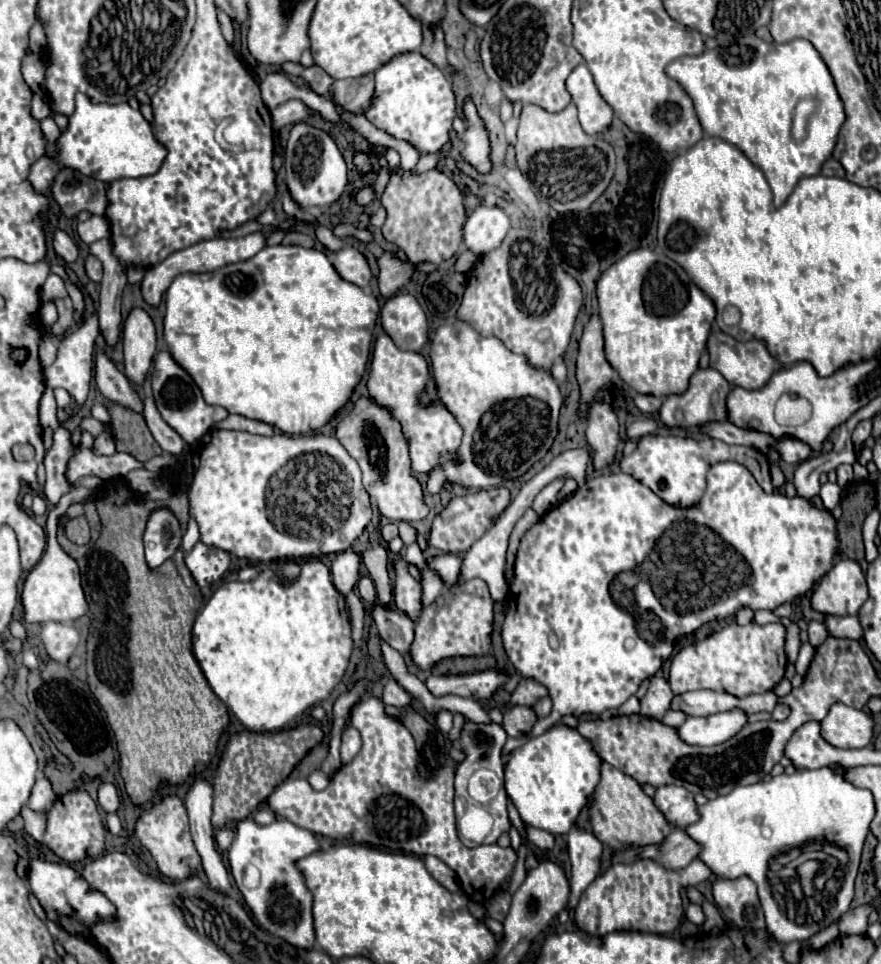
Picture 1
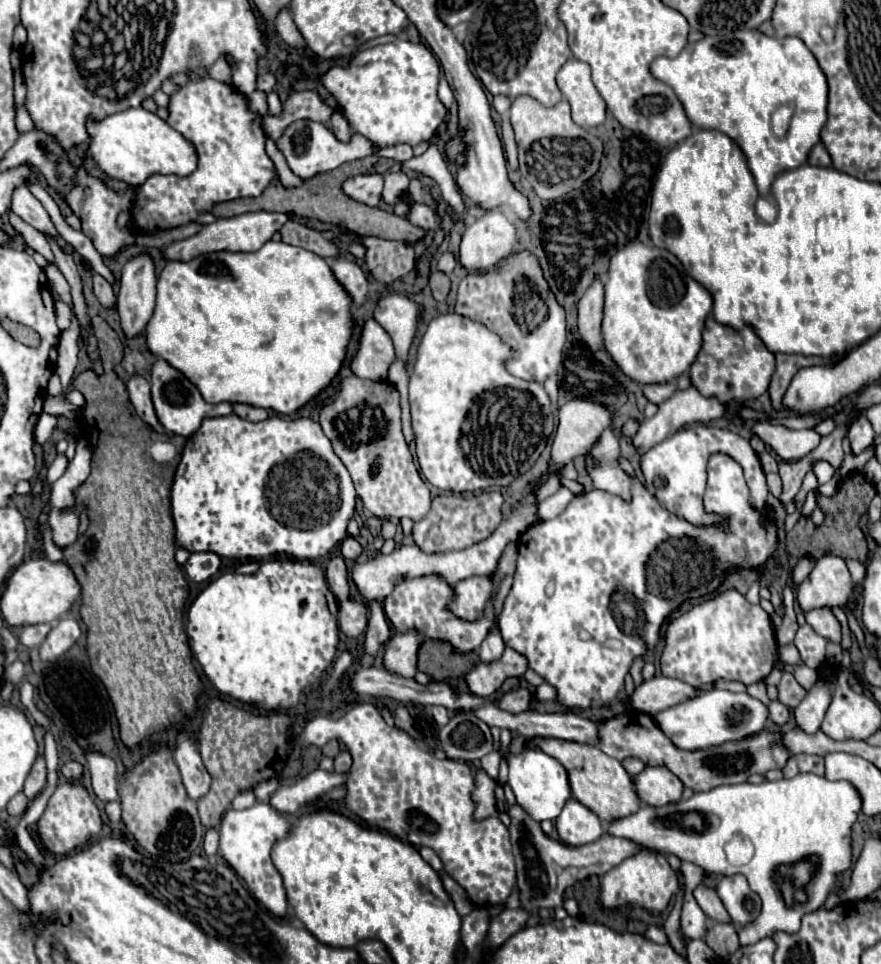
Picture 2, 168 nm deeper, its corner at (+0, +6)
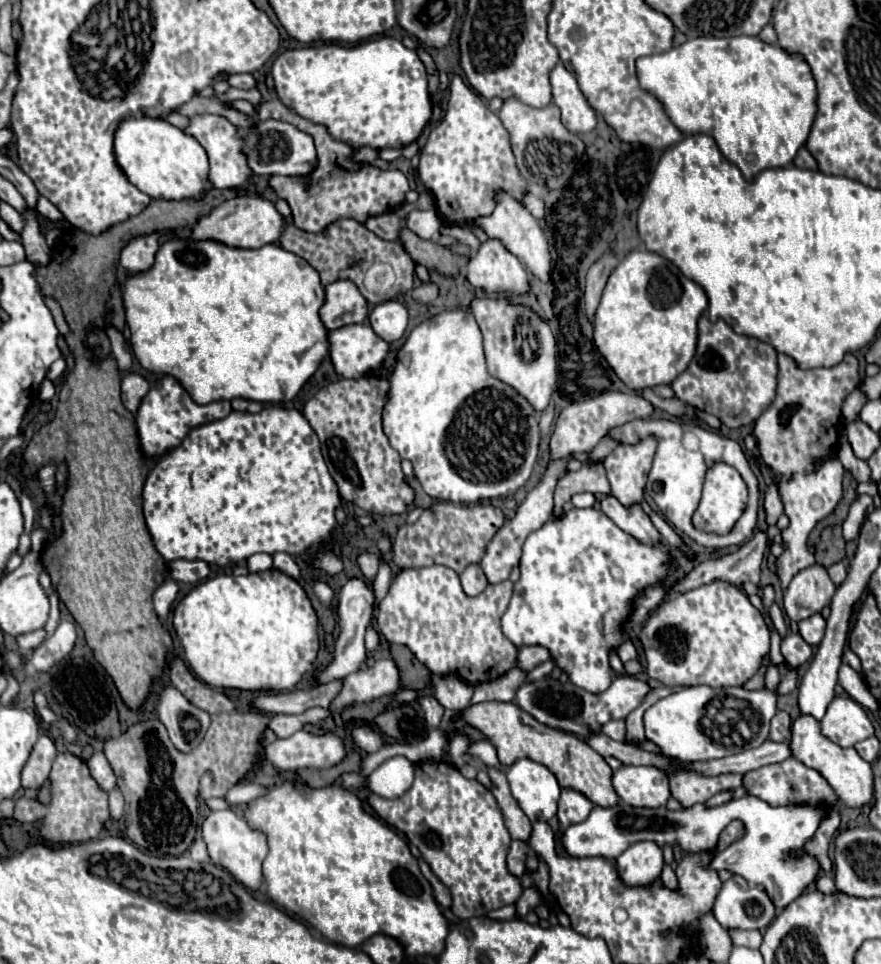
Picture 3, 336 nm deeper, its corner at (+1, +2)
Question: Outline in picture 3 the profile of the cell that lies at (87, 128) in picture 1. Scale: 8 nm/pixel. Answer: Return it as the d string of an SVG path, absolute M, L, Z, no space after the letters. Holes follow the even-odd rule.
M128 118L114 134L114 156L124 176L150 198L182 200L198 198L206 186L208 156L206 150L180 128L164 118Z

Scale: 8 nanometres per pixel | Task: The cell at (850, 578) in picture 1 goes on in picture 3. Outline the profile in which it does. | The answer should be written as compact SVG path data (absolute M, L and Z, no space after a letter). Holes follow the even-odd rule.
M824 566L800 570L784 592L784 610L790 620L804 620L830 604L836 592L834 582Z

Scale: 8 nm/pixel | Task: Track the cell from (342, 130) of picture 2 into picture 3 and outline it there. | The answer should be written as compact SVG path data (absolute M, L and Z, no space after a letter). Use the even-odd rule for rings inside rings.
M362 146L362 148L354 148L352 152L352 158L354 162L362 162L362 164L372 164L376 160L376 150L374 148L368 148L368 146Z

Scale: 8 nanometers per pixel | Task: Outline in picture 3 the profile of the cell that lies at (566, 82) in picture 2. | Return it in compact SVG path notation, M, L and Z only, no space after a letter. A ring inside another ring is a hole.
M558 64L550 74L554 102L562 110L562 122L570 132L590 132L596 126L596 110L582 94L576 76Z

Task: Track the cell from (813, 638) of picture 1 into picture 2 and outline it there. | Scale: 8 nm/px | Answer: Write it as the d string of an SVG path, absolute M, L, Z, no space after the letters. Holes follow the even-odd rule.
M801 626L793 638L793 644L797 646L801 660L809 666L809 668L819 668L825 662L825 650L827 650L827 640L819 638L819 634L815 634L811 630L811 626Z

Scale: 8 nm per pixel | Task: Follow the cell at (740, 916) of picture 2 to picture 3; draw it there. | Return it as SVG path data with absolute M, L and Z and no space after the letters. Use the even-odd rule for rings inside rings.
M732 876L722 884L712 912L724 928L764 930L772 922L776 908L762 888L748 886L740 876Z

